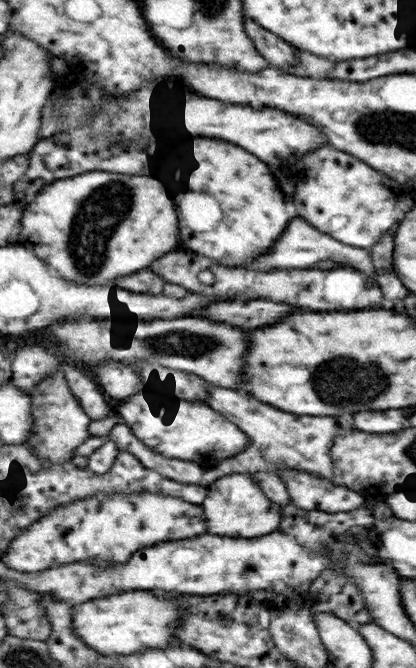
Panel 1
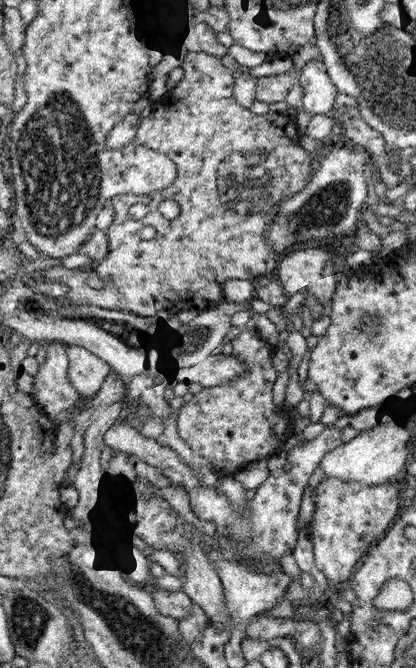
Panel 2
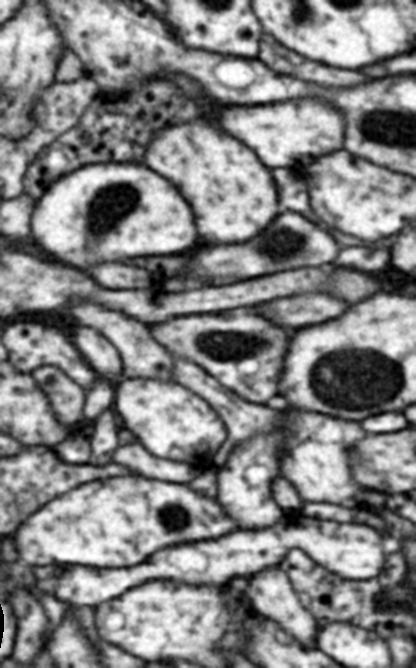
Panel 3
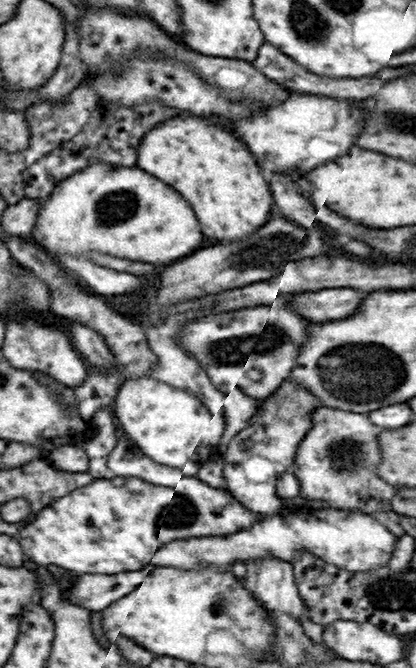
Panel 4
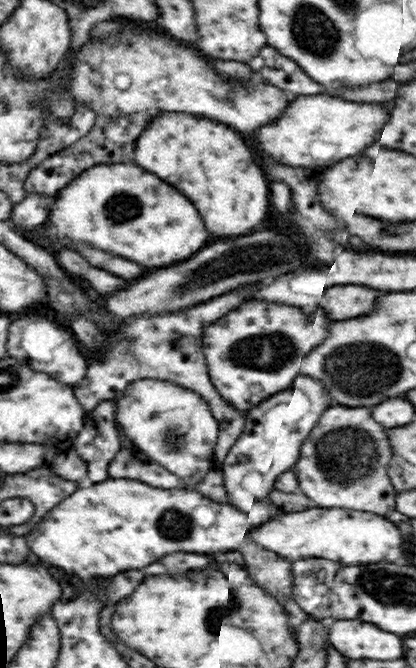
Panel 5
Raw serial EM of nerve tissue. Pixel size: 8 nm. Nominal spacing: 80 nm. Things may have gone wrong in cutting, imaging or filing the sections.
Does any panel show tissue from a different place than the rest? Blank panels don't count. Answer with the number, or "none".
2

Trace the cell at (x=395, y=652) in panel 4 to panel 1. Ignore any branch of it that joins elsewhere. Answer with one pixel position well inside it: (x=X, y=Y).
(x=346, y=649)

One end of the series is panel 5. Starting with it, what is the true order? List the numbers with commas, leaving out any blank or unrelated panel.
5, 4, 3, 1

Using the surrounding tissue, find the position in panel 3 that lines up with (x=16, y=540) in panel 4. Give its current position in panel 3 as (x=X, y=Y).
(x=19, y=534)

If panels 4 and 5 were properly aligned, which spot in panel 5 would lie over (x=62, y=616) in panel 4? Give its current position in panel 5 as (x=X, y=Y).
(x=63, y=619)

